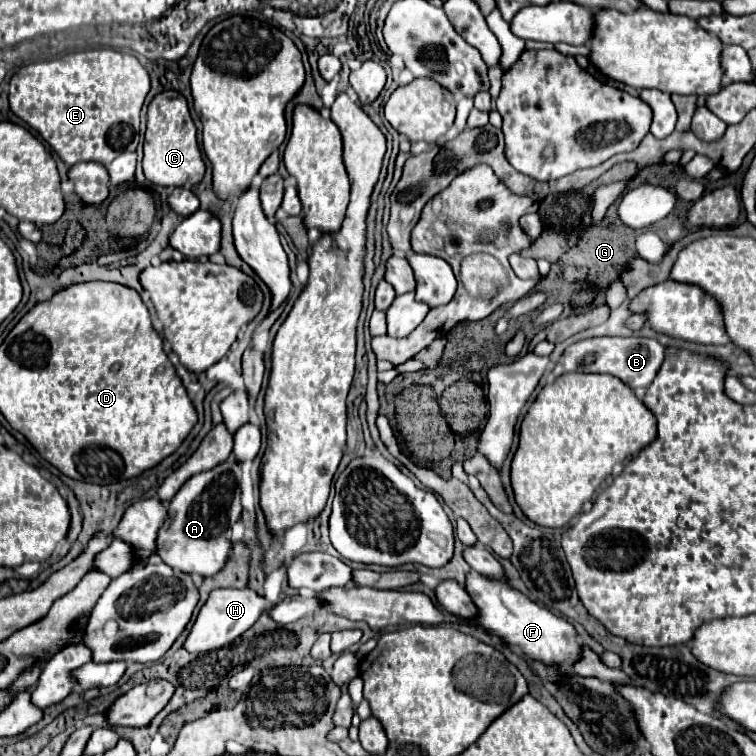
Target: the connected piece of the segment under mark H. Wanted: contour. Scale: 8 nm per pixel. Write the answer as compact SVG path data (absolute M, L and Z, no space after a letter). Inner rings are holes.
M217 589L209 595L207 603L201 607L197 621L185 641L185 649L191 653L207 653L211 649L219 649L231 641L235 641L241 633L251 629L251 625L263 615L269 613L275 603L267 601L263 595L251 589Z

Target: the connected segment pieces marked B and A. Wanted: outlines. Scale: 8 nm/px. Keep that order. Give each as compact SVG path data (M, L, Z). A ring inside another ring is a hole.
M591 337L577 341L565 349L561 359L557 361L553 373L559 377L569 371L583 371L583 373L609 373L619 377L627 387L649 387L661 369L665 359L663 345L655 339L645 337Z
M229 457L215 469L191 477L179 489L179 493L169 501L169 519L157 533L155 553L163 563L171 565L171 569L179 569L181 573L201 577L211 577L223 569L227 551L231 549L231 527L241 515L239 475L241 467L233 457Z

